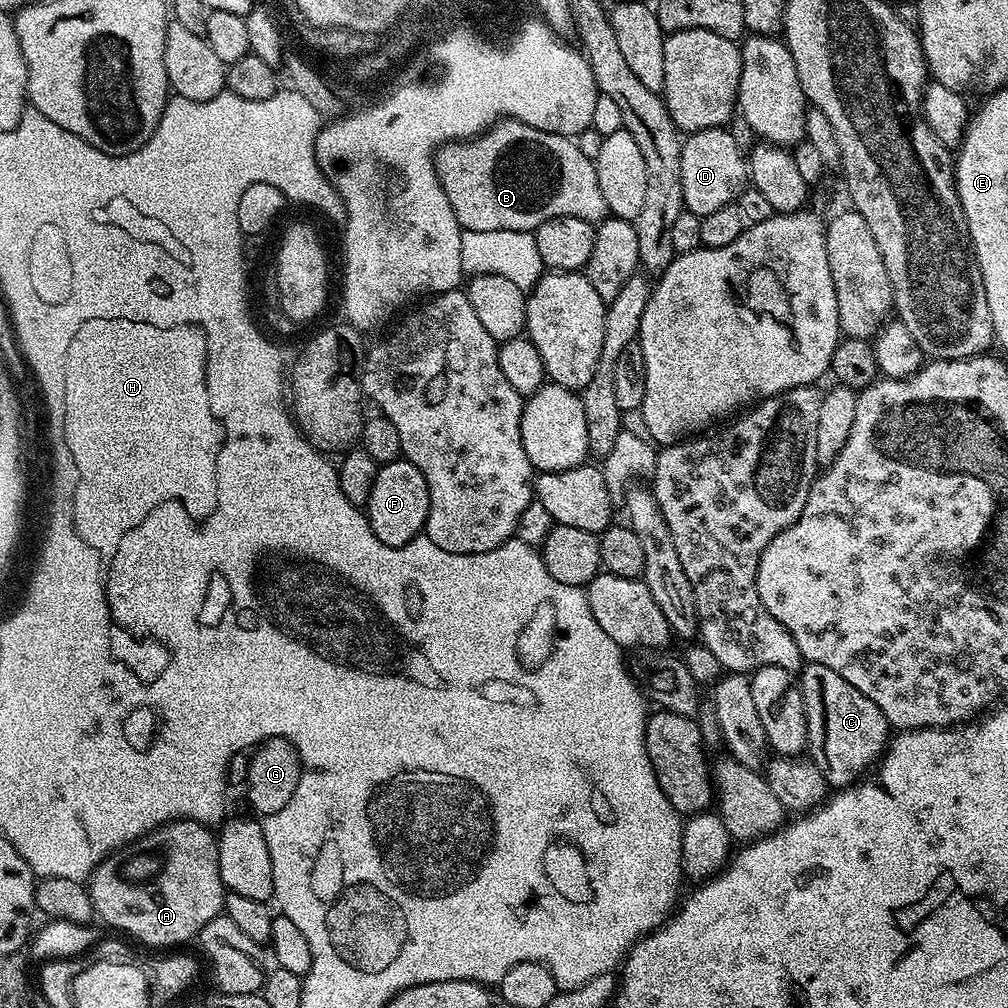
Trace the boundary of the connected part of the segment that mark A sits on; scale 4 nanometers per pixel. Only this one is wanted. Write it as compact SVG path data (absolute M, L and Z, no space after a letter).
M171 820L169 824L164 824L160 828L155 828L146 836L132 841L130 844L117 847L115 852L109 852L100 865L92 871L86 887L88 897L92 899L92 911L97 917L101 916L106 923L112 928L117 928L120 932L125 932L128 936L133 936L136 940L141 940L144 944L184 944L187 940L195 941L200 935L202 926L210 922L214 917L221 915L224 911L224 898L226 889L220 871L218 870L218 846L216 845L217 837L213 829L207 824L200 824L197 820Z

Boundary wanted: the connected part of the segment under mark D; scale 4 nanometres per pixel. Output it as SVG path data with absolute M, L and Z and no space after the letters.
M727 127L707 128L689 132L683 137L682 150L682 198L687 211L701 217L722 210L722 206L735 204L736 199L749 187L748 162L746 154L738 150L738 142Z

